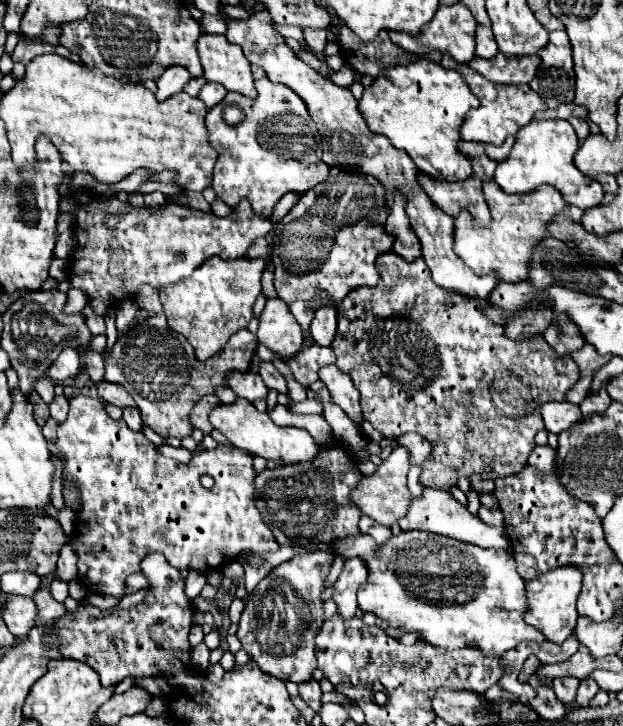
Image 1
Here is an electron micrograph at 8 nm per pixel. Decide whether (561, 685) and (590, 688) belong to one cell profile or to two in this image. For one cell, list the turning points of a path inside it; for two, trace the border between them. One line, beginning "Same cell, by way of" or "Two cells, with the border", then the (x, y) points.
Two cells, with the border (575, 705), (576, 693), (581, 680)

